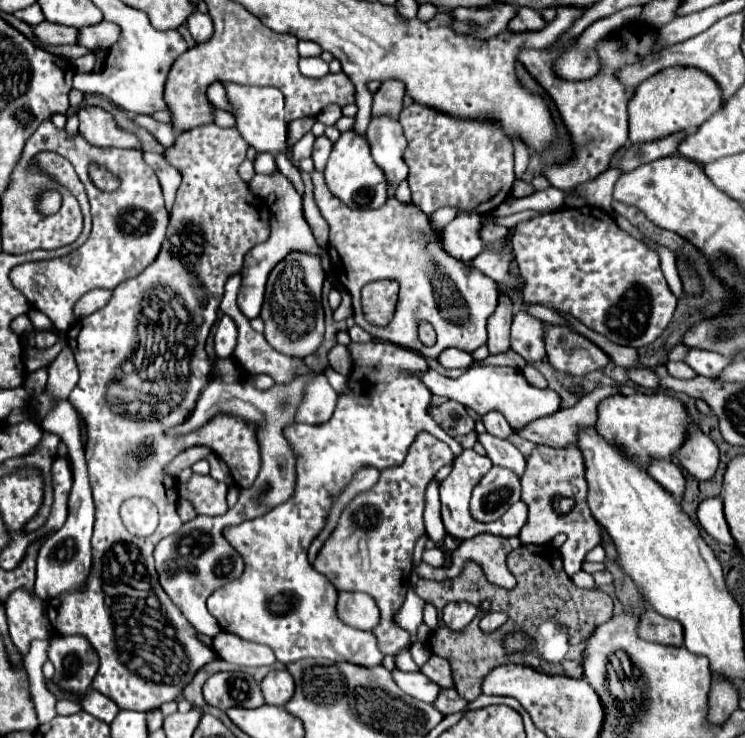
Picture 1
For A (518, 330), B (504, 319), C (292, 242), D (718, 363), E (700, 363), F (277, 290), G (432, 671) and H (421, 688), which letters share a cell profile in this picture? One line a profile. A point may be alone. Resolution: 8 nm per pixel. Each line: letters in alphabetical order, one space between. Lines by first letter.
A
B
C
D E
F
G
H

